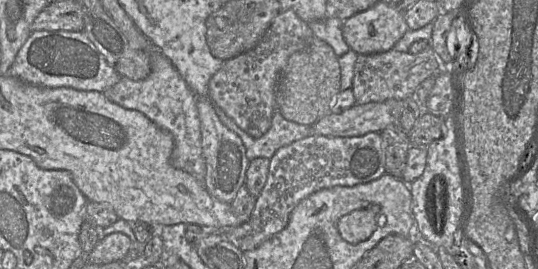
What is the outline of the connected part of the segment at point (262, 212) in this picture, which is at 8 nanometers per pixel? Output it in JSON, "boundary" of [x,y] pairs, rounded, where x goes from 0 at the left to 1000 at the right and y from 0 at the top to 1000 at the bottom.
{"boundary":[[[703,491],[660,509],[606,509],[580,498],[519,550],[502,591],[498,662],[476,740],[461,822],[422,851],[420,888],[450,937],[470,929],[526,855],[558,747],[580,717],[621,691],[684,680],[716,639],[712,520]]]}

